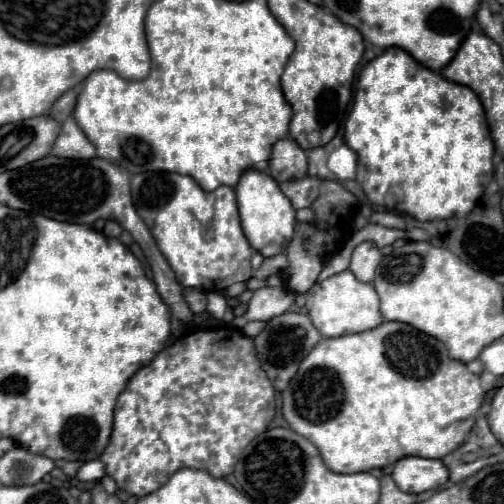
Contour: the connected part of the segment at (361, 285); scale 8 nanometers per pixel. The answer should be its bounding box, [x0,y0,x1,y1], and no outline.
[307,270,383,338]

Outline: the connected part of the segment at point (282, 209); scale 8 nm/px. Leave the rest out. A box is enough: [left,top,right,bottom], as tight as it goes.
[235,170,297,258]

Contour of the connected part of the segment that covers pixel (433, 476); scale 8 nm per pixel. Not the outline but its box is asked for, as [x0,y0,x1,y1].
[391,456,449,494]

